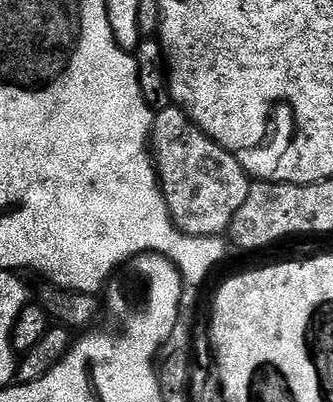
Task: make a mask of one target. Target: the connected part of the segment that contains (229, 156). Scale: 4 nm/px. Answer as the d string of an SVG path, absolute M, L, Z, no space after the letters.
M177 105L154 112L149 150L176 225L185 234L197 237L219 237L230 232L233 217L245 205L253 182L238 163L236 152L217 145Z

